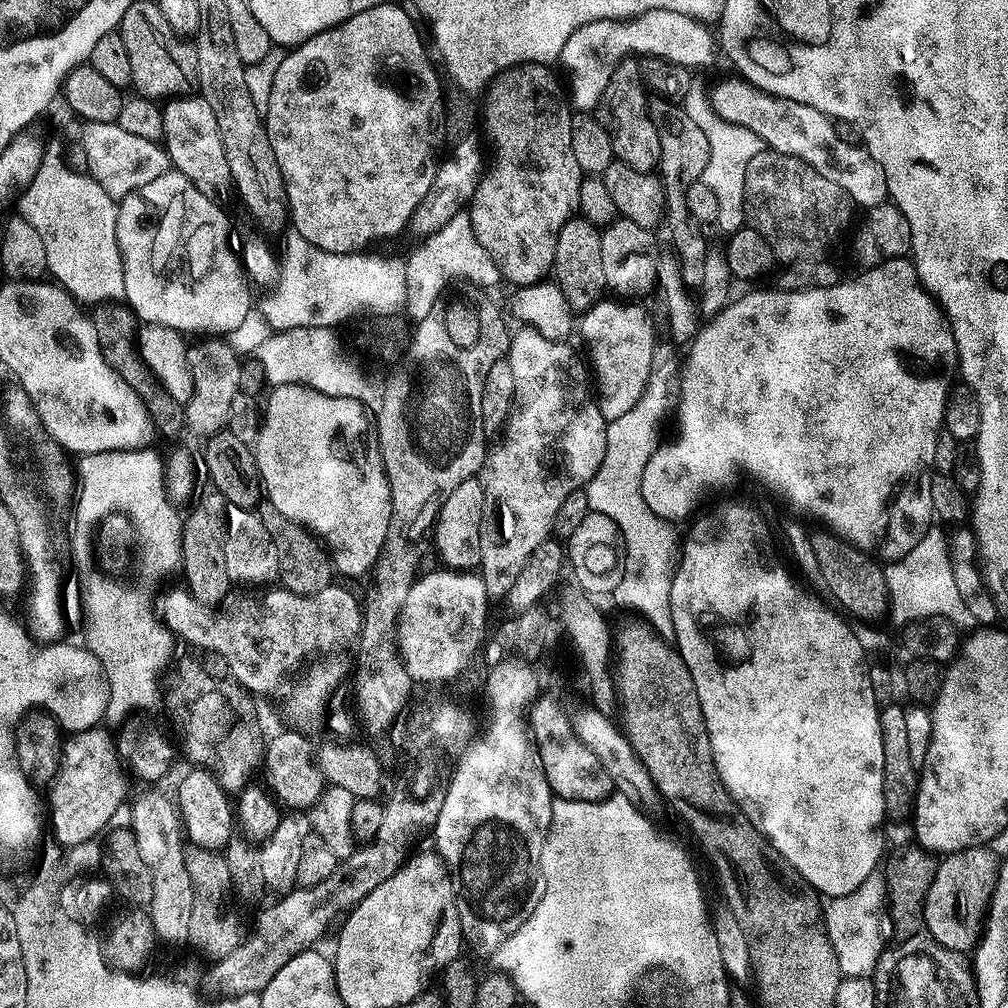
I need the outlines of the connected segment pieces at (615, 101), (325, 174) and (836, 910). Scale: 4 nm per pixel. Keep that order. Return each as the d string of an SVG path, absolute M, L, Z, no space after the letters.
M627 58L618 62L601 96L598 119L610 134L613 157L621 164L630 164L644 171L655 169L660 162L660 129L649 116L650 96L640 77L640 61Z
M382 2L370 10L362 10L354 14L354 18L346 18L333 28L322 30L314 34L306 42L295 45L291 50L284 52L282 62L274 74L274 86L270 86L270 102L268 109L262 113L264 120L264 129L268 135L270 146L274 150L274 158L280 167L280 173L284 179L284 194L288 211L290 213L291 227L306 238L314 246L326 250L333 256L346 256L349 254L360 254L365 251L367 244L372 244L375 240L388 240L391 236L396 236L404 227L413 223L414 217L424 200L428 197L436 170L438 159L436 160L436 147L446 140L446 112L443 107L432 108L431 106L422 106L415 100L398 98L393 95L392 90L386 90L385 87L376 88L376 78L373 78L372 72L380 68L380 60L388 56L388 64L396 64L400 56L429 56L429 49L424 45L424 40L420 37L420 32L416 29L416 24L412 21L413 13L407 12L404 8L399 8L396 4Z
M877 870L871 872L858 886L856 892L845 892L831 897L832 900L823 905L822 923L827 933L828 941L836 952L840 963L841 973L845 977L866 976L871 977L876 970L876 963L880 953L886 947L886 940L880 937L880 916L886 904L884 891L884 873Z

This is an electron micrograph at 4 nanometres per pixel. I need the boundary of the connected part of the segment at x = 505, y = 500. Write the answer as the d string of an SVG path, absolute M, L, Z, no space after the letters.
M529 326L518 328L511 337L506 357L510 370L514 370L514 407L502 432L504 441L493 452L491 449L487 453L482 469L484 527L479 571L492 594L507 594L510 591L521 564L525 564L546 544L548 535L553 535L562 502L566 502L566 497L574 494L574 490L588 485L598 466L602 466L602 458L606 454L608 421L604 420L602 410L594 399L585 361L580 361L572 353L571 343L547 340Z

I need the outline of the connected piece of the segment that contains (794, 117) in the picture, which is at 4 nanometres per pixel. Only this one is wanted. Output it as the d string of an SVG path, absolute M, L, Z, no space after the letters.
M743 78L735 79L720 80L710 88L712 108L722 119L731 124L746 126L746 130L754 130L754 134L758 134L761 142L773 152L802 158L802 162L814 166L822 178L830 178L834 186L841 188L853 205L860 207L861 204L861 209L867 210L888 200L888 187L882 166L868 153L867 148L860 144L842 142L842 138L838 138L834 131L832 117L822 110L814 110L814 106L772 96Z

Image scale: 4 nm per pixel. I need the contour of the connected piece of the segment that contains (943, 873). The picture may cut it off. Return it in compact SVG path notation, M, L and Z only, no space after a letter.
M981 846L950 852L937 863L934 882L930 882L930 890L924 899L924 921L934 942L946 950L971 953L982 934L982 923L1001 866L1001 861L996 860L990 849Z

